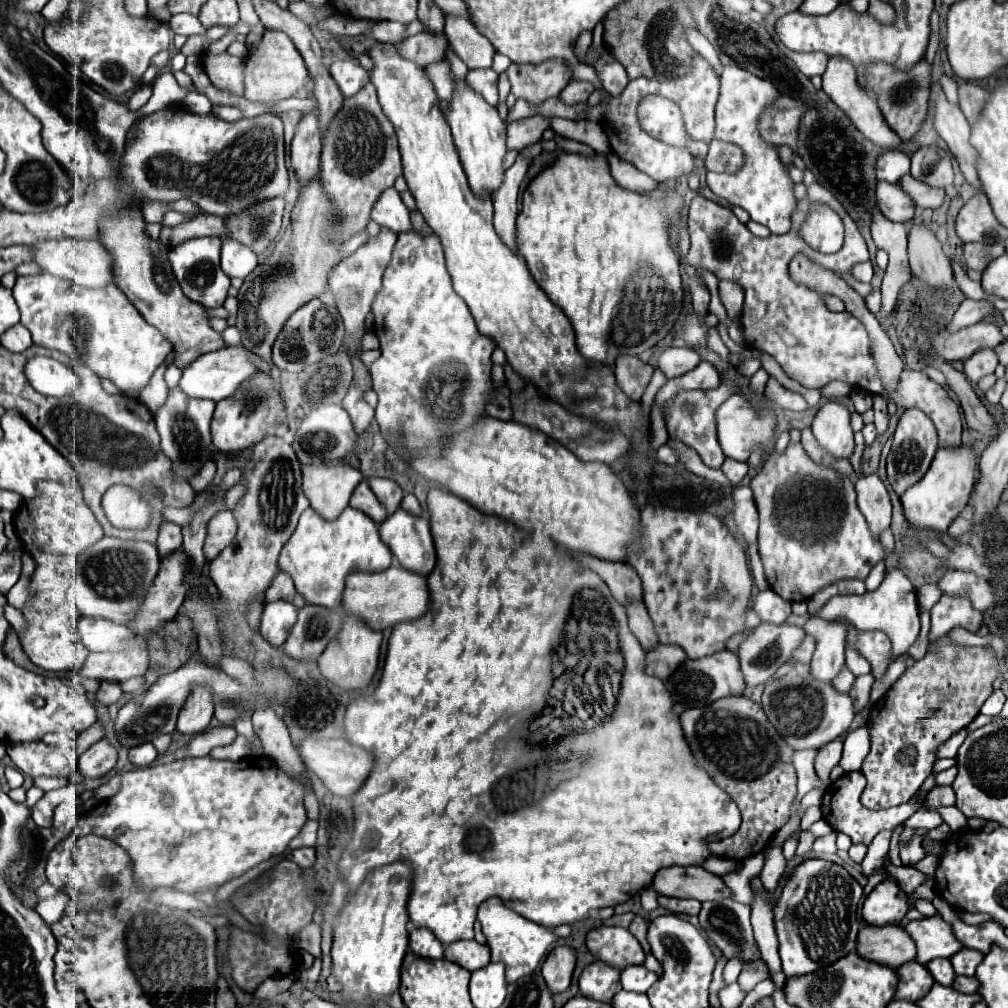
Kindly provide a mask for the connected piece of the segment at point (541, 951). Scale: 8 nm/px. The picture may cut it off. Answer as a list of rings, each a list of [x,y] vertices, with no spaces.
[[[502,898],[486,900],[478,910],[478,920],[482,924],[482,932],[486,936],[486,944],[492,954],[492,962],[502,962],[506,966],[506,982],[514,982],[526,974],[532,974],[540,960],[556,946],[558,936],[552,930],[520,916],[510,906],[502,902]]]

